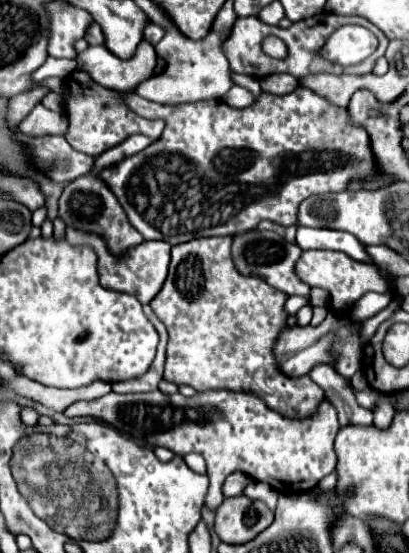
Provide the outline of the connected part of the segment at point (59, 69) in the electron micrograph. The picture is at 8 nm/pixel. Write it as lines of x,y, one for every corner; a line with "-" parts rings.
49,57
35,73
33,73
33,79
35,81
43,81
45,77
67,77
69,73
73,73
77,67
77,61
69,61
69,59
53,59

